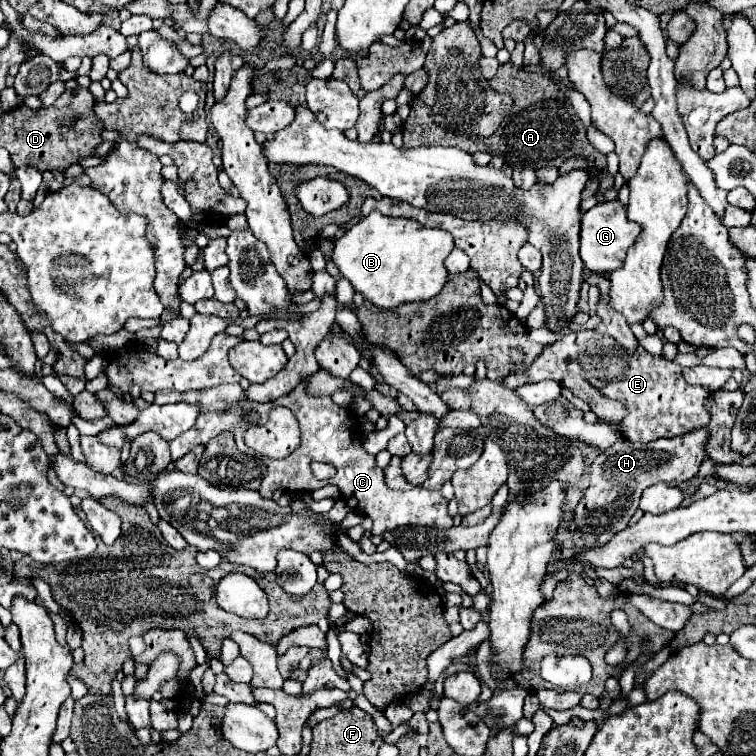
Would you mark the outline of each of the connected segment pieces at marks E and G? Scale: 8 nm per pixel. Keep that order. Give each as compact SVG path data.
M597 331L567 333L557 343L545 347L529 369L521 369L505 377L503 383L509 389L517 389L521 385L539 383L545 379L561 381L565 375L581 375L597 391L601 391L601 395L623 403L627 415L619 421L619 427L623 437L633 443L651 443L661 437L671 439L683 435L685 431L707 427L711 419L705 407L709 391L703 387L691 387L683 379L683 369L679 365L663 361L663 357L649 355L643 347L637 347L635 351L623 351L623 347L617 347L613 337Z
M621 201L595 205L581 219L581 259L585 267L593 273L599 273L599 271L611 273L623 267L627 249L635 243L639 233L641 233L641 227L627 219L627 209Z

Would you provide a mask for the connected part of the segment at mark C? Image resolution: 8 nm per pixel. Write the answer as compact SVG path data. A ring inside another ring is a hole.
M301 381L291 393L271 401L271 403L249 403L245 405L247 411L267 413L267 409L275 405L291 403L291 409L295 409L295 417L301 427L301 445L285 459L281 461L267 461L267 475L261 481L261 495L267 499L273 495L275 489L301 493L301 491L315 491L323 485L337 485L343 493L343 499L347 505L355 511L361 511L373 519L373 535L383 535L385 531L391 531L401 525L427 525L427 527L443 527L449 529L453 525L453 517L447 513L447 499L441 495L441 491L429 491L423 487L413 487L409 491L393 491L383 481L383 469L377 467L375 455L369 455L363 449L361 433L357 431L355 423L351 419L357 419L351 409L339 407L331 401L331 397L321 395L309 395L305 389L305 383ZM311 463L331 463L335 467L335 477L331 479L315 479L311 473Z

